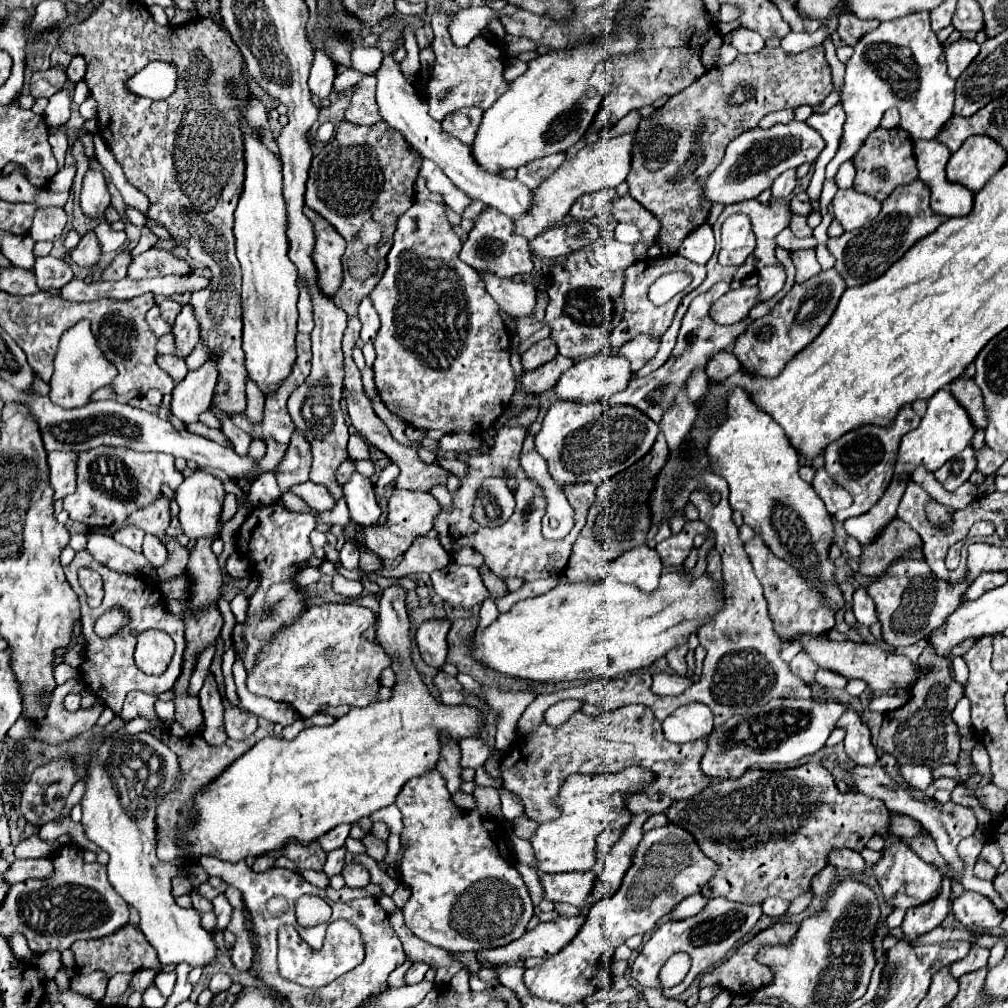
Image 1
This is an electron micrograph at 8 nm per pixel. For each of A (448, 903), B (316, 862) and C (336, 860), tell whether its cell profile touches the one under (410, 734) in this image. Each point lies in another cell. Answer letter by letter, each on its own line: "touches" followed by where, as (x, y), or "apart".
A: touches (409, 780)
B: touches (297, 841)
C: apart

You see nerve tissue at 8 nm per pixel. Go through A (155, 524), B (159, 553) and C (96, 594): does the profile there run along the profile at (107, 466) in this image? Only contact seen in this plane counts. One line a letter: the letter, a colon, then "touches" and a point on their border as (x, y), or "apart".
A: touches (140, 509)
B: touches (142, 543)
C: apart

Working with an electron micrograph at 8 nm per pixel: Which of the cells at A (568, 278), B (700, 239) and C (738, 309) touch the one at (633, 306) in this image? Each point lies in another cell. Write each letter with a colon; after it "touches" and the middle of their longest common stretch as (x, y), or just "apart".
A: touches (623, 305)
B: touches (689, 259)
C: apart

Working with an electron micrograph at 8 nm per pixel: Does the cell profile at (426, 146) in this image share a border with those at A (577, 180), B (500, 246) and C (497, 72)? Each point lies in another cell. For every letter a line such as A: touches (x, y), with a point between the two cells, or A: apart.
A: touches (529, 208)
B: touches (501, 212)
C: touches (429, 112)

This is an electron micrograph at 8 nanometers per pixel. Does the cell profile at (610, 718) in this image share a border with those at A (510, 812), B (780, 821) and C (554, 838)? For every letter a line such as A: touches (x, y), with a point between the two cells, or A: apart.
A: touches (518, 794)
B: touches (691, 796)
C: touches (593, 774)

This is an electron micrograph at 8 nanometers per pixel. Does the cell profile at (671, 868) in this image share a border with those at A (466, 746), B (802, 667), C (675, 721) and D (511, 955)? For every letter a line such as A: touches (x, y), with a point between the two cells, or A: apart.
A: apart
B: apart
C: apart
D: touches (569, 942)

